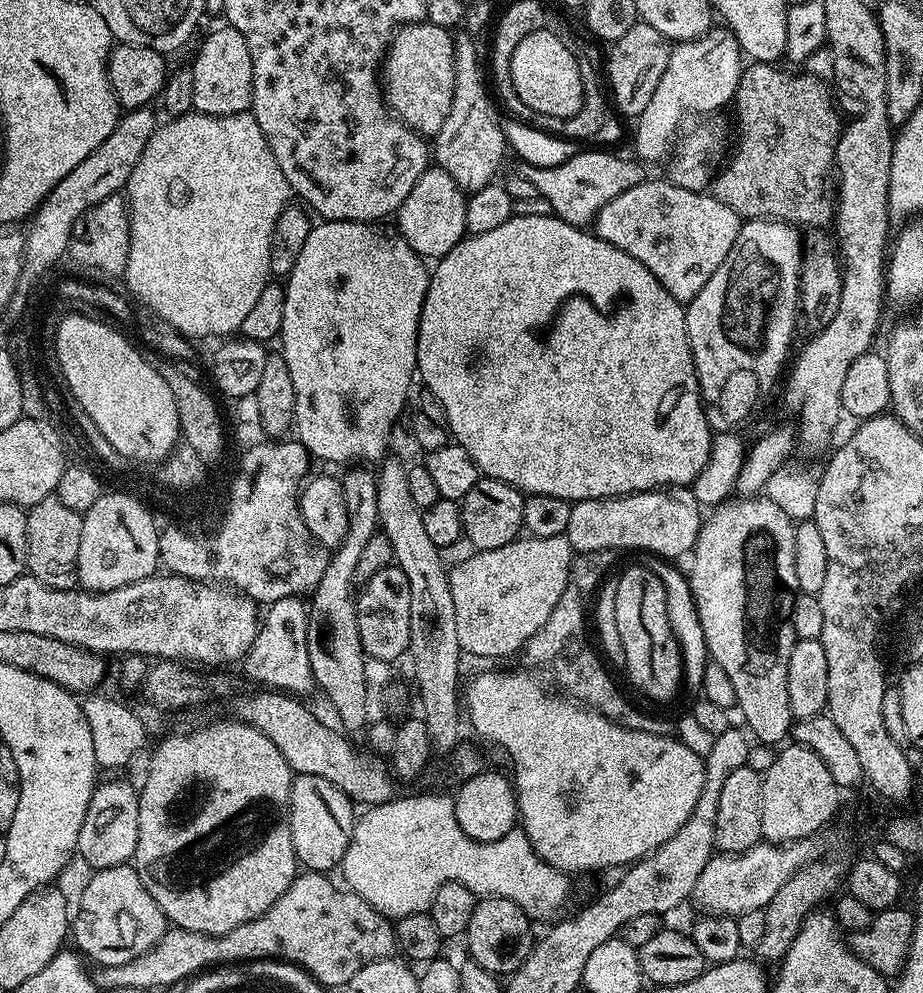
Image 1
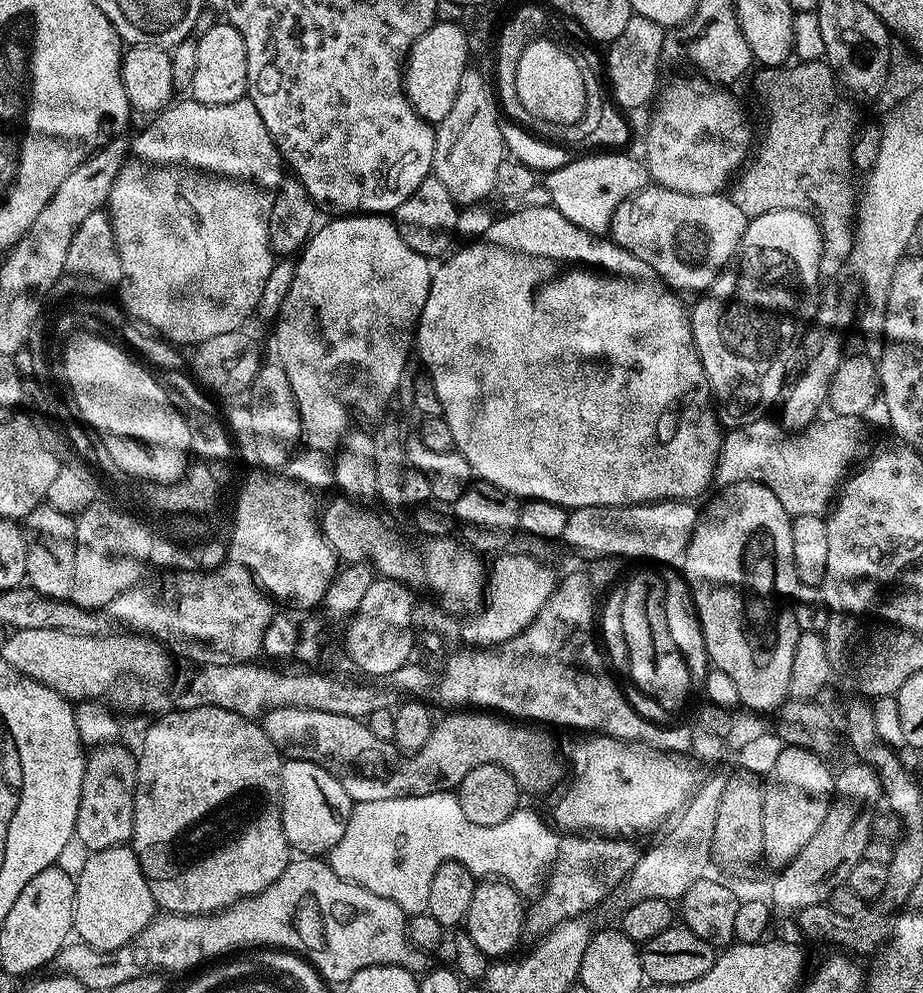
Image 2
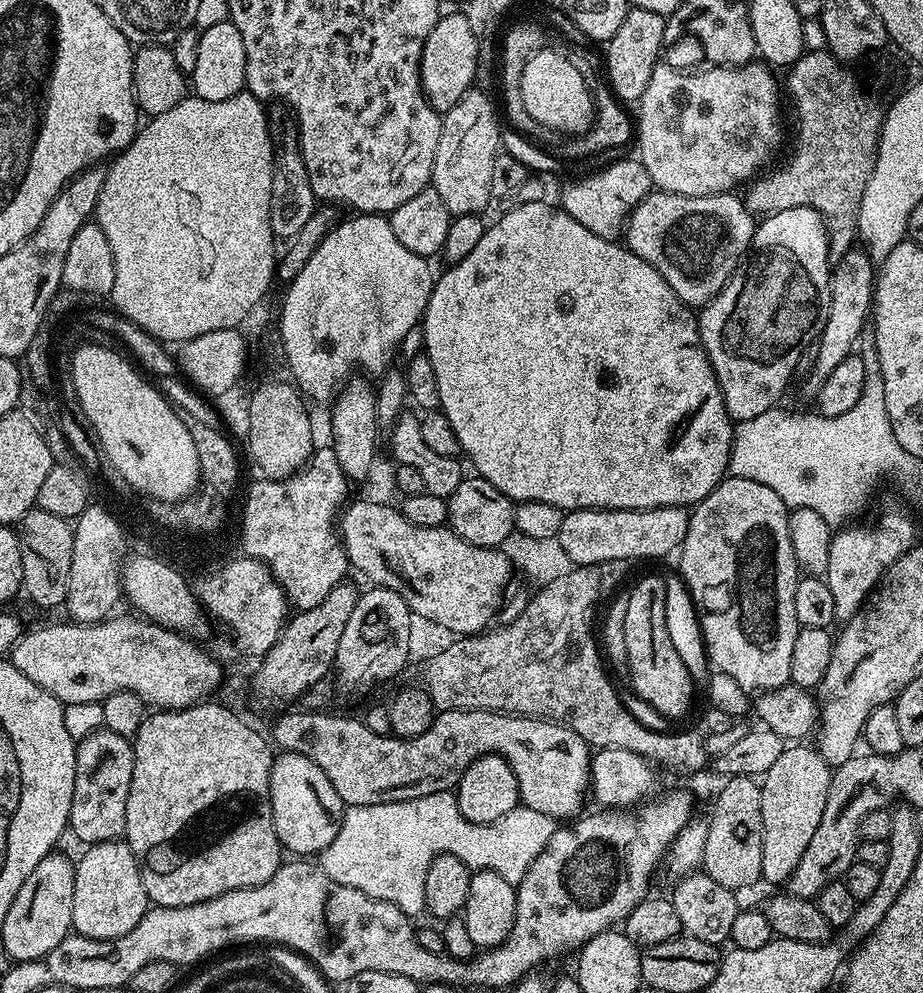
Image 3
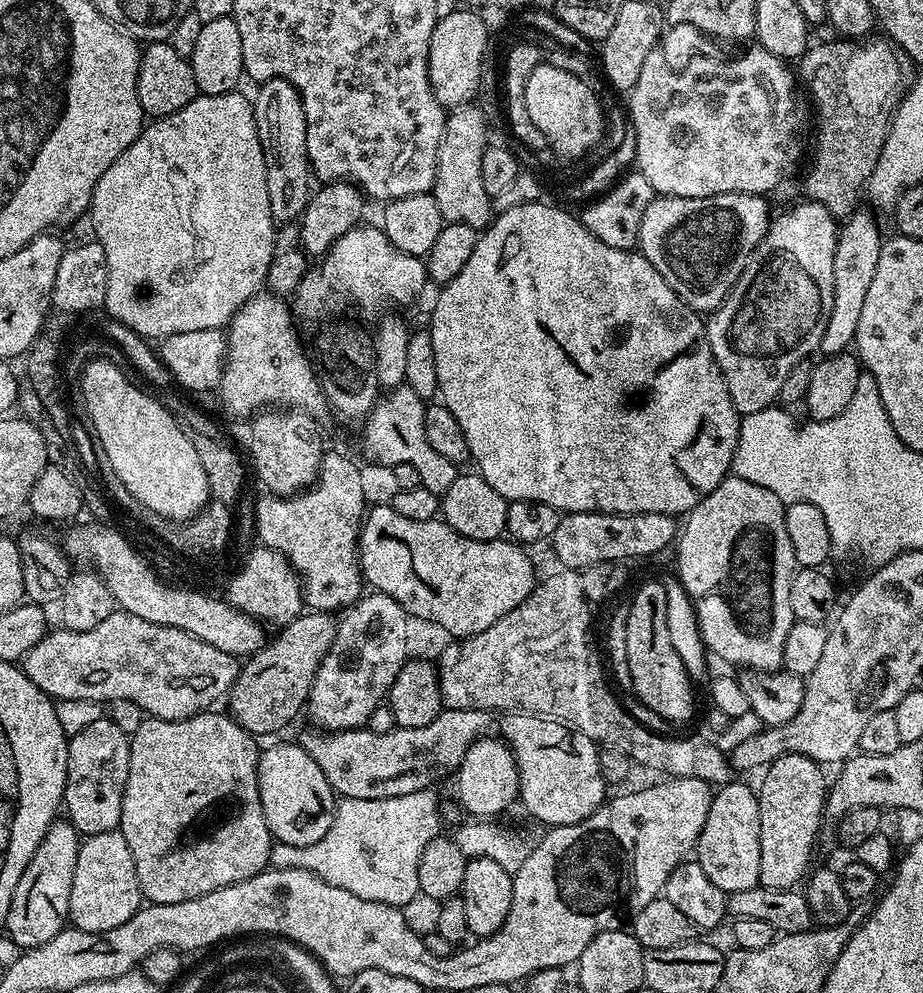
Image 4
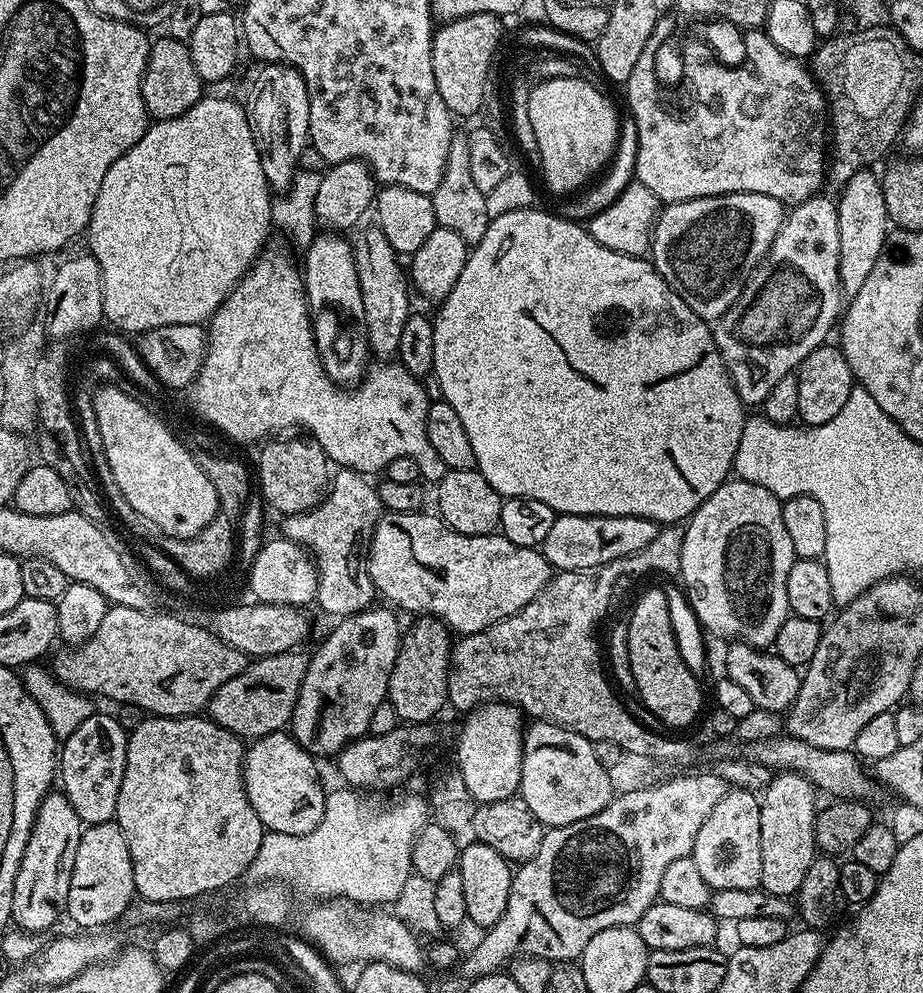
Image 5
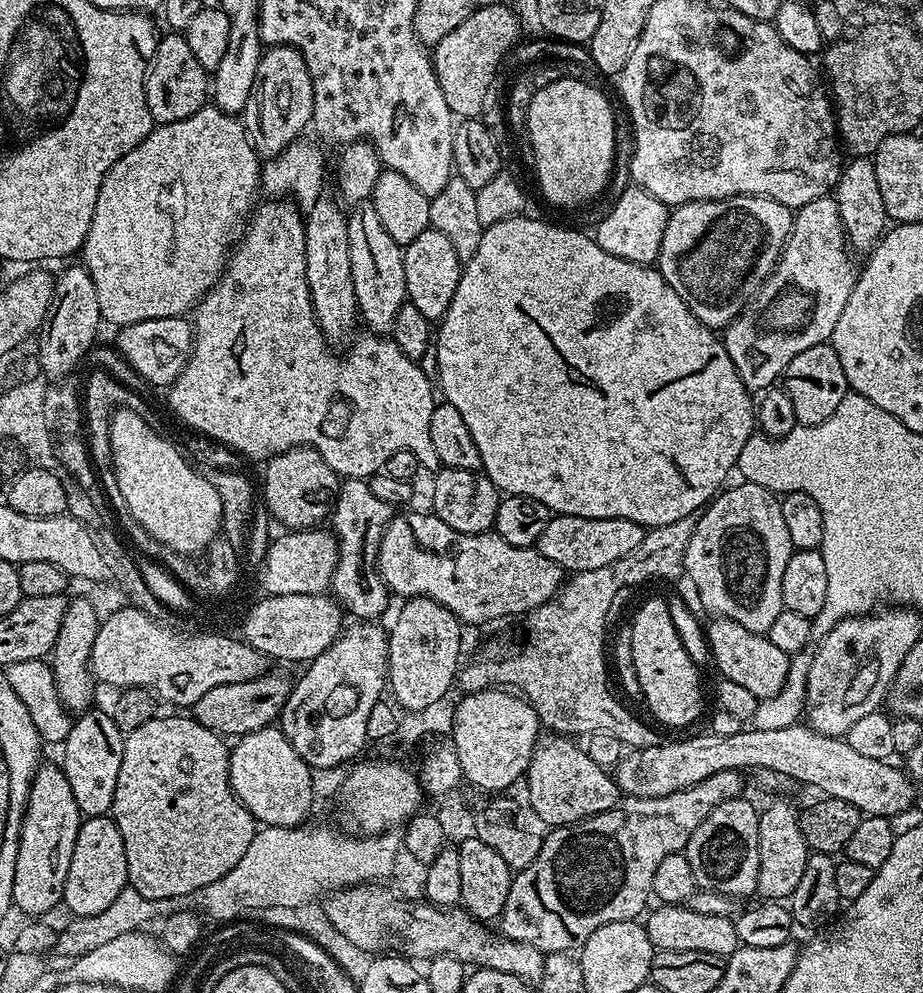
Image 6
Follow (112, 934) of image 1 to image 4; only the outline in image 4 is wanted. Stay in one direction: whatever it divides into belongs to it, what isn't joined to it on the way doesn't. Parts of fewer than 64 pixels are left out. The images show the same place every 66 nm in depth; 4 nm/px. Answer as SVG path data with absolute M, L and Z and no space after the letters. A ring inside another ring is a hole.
M119 830L83 837L78 850L78 862L74 866L74 882L70 886L69 921L75 927L87 932L105 932L114 930L114 926L122 926L122 922L130 919L141 907L140 883L134 866L134 858L130 854L130 846L126 846L126 838Z

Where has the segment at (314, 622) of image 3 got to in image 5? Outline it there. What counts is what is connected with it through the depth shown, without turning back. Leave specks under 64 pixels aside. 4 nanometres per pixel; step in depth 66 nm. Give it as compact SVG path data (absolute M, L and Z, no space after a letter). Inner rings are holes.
M291 650L253 659L242 674L230 678L230 682L222 682L208 702L207 715L218 726L248 742L287 729L298 702L298 690L302 690L302 678L306 678L308 669L309 657L300 652Z

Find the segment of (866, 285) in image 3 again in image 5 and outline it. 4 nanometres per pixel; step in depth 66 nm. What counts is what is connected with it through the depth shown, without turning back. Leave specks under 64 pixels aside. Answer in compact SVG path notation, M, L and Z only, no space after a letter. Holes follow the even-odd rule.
M865 170L854 174L854 178L850 178L850 182L842 185L842 189L839 191L841 194L836 200L836 233L840 239L838 242L838 254L840 255L838 274L840 275L841 293L848 298L856 296L858 290L862 290L866 278L870 275L870 270L874 270L874 262L878 262L878 258L886 251L888 242L890 221L886 210L884 186L881 177L877 173L875 176L874 173L875 171Z

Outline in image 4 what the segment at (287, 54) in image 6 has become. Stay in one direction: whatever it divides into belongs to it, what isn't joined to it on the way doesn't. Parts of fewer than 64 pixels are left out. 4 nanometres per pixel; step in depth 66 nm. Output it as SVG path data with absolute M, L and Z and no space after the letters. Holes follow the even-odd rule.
M273 76L263 81L252 100L254 122L258 126L258 138L262 142L262 154L266 158L266 190L270 194L270 210L272 219L277 225L288 226L299 221L304 215L308 201L312 199L314 191L314 173L308 163L306 150L306 114L302 106L302 98L298 90L282 76Z

